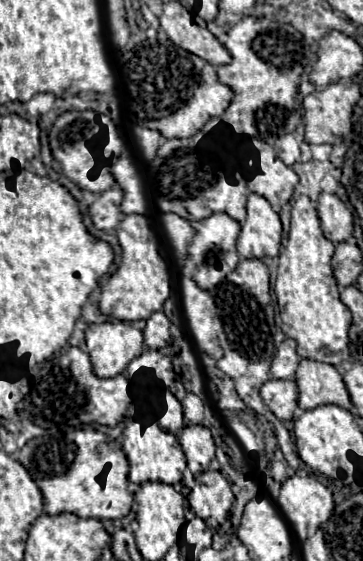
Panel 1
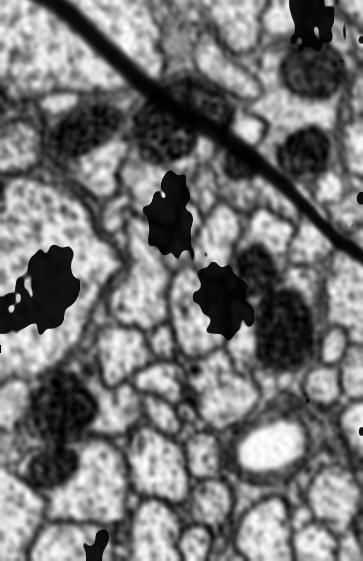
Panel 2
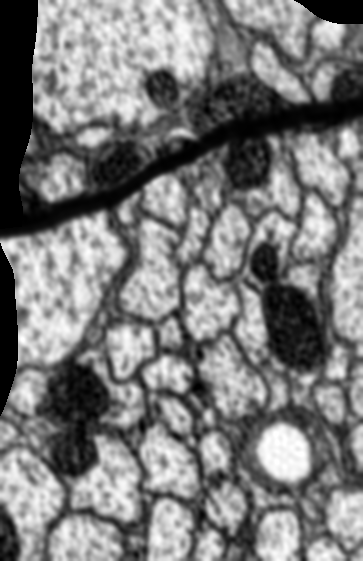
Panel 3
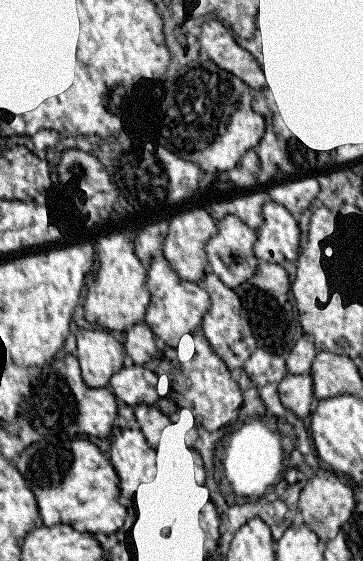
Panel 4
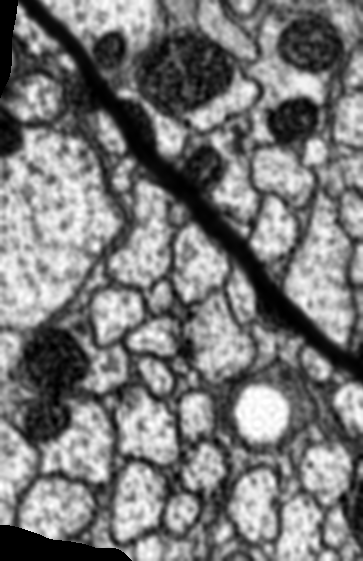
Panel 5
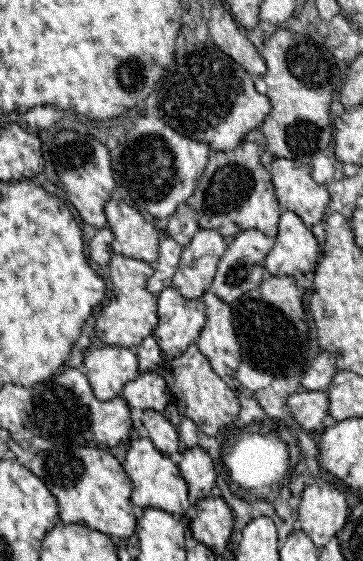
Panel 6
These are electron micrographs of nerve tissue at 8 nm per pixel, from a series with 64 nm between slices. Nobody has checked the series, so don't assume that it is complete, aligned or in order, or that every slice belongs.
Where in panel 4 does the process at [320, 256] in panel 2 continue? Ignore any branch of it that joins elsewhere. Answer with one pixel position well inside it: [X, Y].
[277, 242]

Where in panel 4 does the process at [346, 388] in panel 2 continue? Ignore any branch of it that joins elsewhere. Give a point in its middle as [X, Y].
[332, 374]

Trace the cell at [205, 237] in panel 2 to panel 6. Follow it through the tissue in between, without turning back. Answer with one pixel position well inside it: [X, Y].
[201, 256]

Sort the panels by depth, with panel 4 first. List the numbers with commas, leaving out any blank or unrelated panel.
4, 1, 6, 3, 5, 2

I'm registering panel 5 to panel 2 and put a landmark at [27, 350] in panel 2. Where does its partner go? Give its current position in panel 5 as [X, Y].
[22, 303]

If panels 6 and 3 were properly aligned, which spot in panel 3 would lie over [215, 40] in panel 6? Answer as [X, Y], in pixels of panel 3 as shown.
[255, 75]

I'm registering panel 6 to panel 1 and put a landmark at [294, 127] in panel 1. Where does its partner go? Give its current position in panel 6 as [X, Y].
[323, 145]

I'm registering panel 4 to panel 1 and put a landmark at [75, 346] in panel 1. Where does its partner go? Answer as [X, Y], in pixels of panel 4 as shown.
[70, 350]

